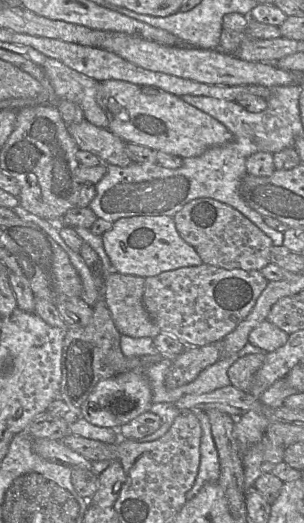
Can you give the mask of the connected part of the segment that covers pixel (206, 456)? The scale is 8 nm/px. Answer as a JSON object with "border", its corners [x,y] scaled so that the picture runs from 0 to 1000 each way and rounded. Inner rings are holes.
{"border":[[[641,786],[664,820],[658,841],[658,885],[628,935],[612,943],[612,954],[632,954],[671,927],[714,922],[724,906],[717,862],[694,826],[688,797],[674,786]]]}

